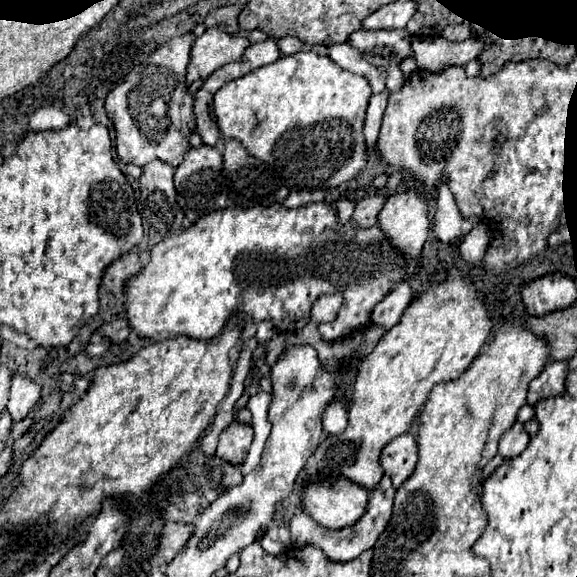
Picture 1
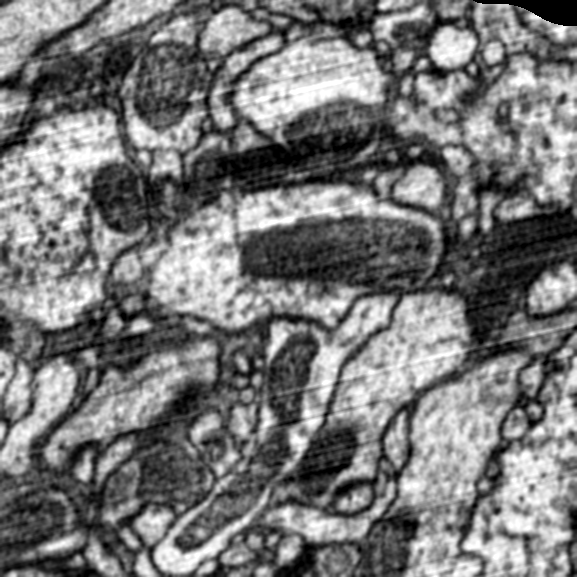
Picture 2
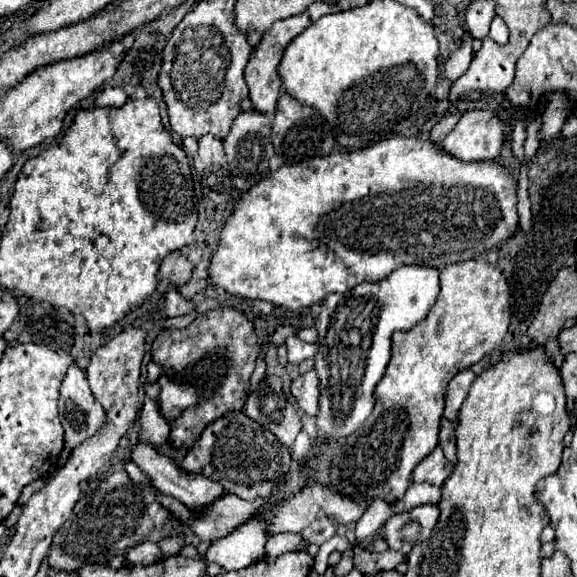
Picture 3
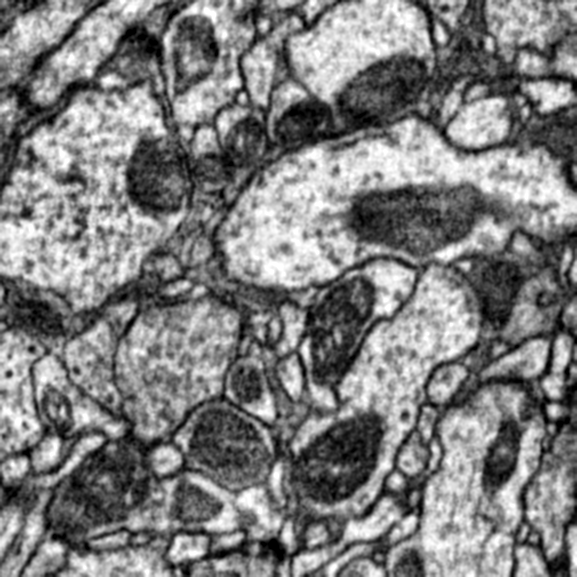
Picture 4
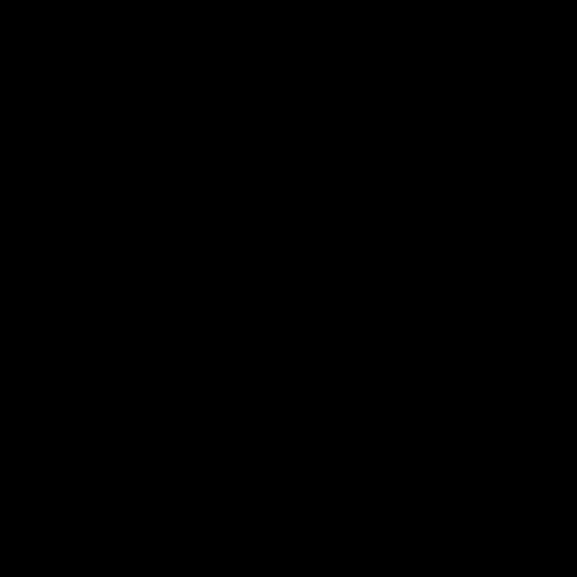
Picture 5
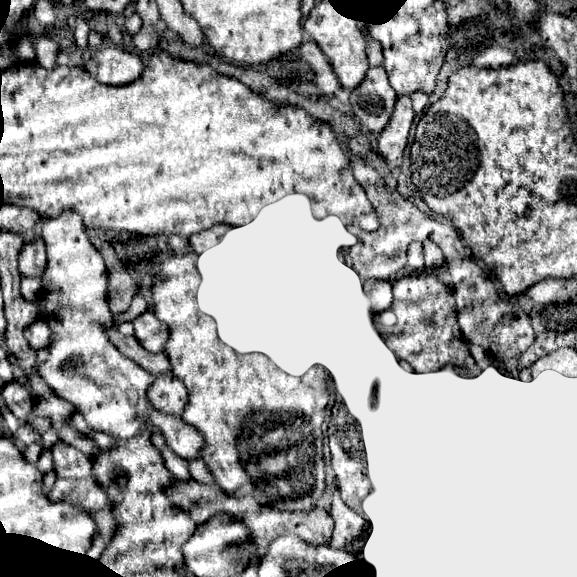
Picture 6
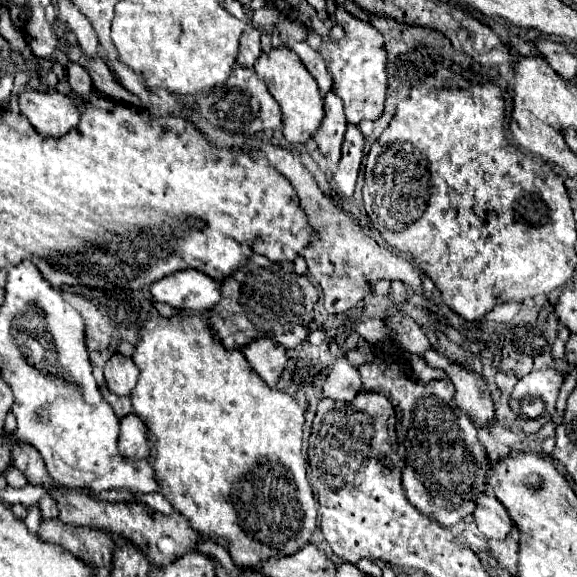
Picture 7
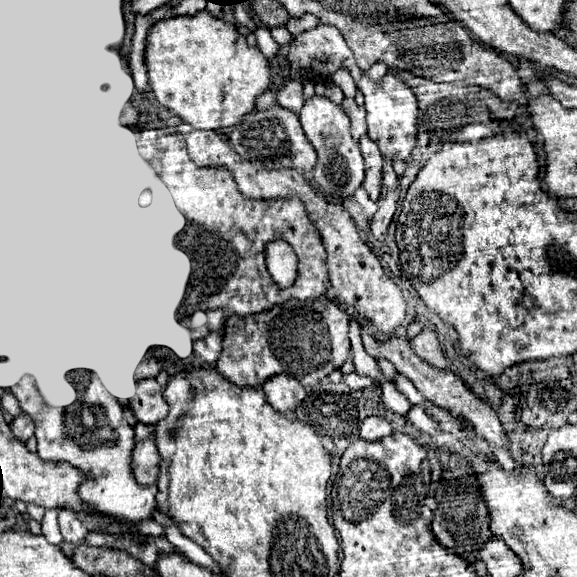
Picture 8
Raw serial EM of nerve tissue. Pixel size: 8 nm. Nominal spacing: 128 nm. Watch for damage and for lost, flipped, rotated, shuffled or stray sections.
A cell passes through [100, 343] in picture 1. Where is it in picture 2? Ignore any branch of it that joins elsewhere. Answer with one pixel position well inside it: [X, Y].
[113, 324]

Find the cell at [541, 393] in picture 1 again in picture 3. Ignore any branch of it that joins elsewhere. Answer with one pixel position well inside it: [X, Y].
[576, 340]

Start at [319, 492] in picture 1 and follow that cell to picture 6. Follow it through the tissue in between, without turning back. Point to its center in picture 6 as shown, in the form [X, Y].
[168, 393]

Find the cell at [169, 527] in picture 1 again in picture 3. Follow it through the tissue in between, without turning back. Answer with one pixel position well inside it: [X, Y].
[196, 493]

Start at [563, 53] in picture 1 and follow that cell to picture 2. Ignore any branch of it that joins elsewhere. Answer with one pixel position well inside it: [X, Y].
[493, 16]

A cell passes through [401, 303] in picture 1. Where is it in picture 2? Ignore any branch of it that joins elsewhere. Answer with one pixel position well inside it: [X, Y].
[302, 361]

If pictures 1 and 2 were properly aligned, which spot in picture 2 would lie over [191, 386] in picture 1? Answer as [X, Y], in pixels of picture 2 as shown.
[192, 369]

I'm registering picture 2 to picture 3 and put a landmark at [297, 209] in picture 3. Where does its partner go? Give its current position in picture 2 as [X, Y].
[253, 233]

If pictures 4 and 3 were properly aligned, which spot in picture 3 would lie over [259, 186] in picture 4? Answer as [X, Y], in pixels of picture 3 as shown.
[273, 198]

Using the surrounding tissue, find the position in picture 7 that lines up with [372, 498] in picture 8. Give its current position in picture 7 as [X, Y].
[350, 454]

